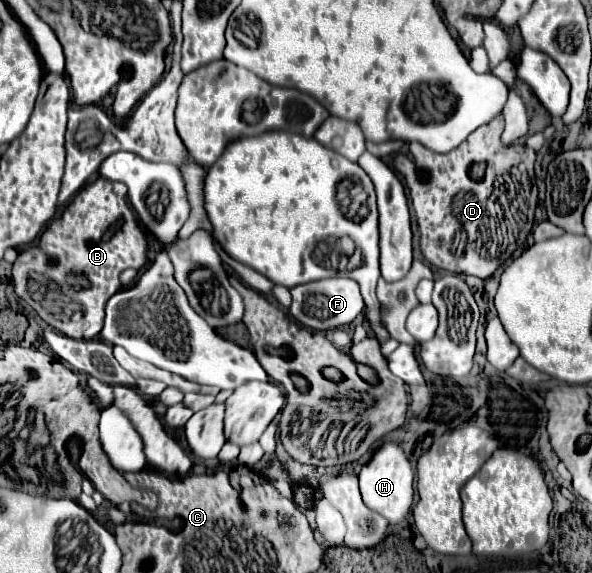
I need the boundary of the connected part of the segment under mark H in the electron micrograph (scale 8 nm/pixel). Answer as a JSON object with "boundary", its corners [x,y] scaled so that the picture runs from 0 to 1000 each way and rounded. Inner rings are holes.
{"boundary":[[[647,773],[644,784],[630,794],[630,801],[606,825],[606,850],[610,850],[613,878],[627,892],[647,899],[657,909],[657,916],[671,916],[684,909],[684,902],[691,899],[694,881],[698,881],[698,864],[701,864],[698,843],[701,843],[698,815],[671,773]]]}

